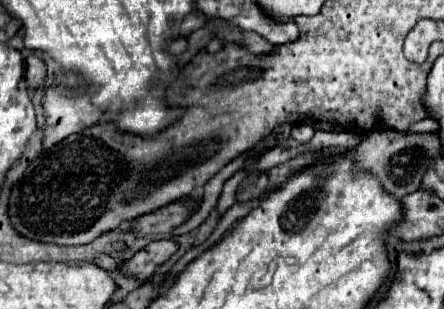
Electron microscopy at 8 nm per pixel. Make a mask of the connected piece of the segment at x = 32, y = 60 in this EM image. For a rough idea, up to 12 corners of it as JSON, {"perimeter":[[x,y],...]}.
{"perimeter":[[38,55],[26,59],[26,81],[40,89],[46,77],[46,63]]}

